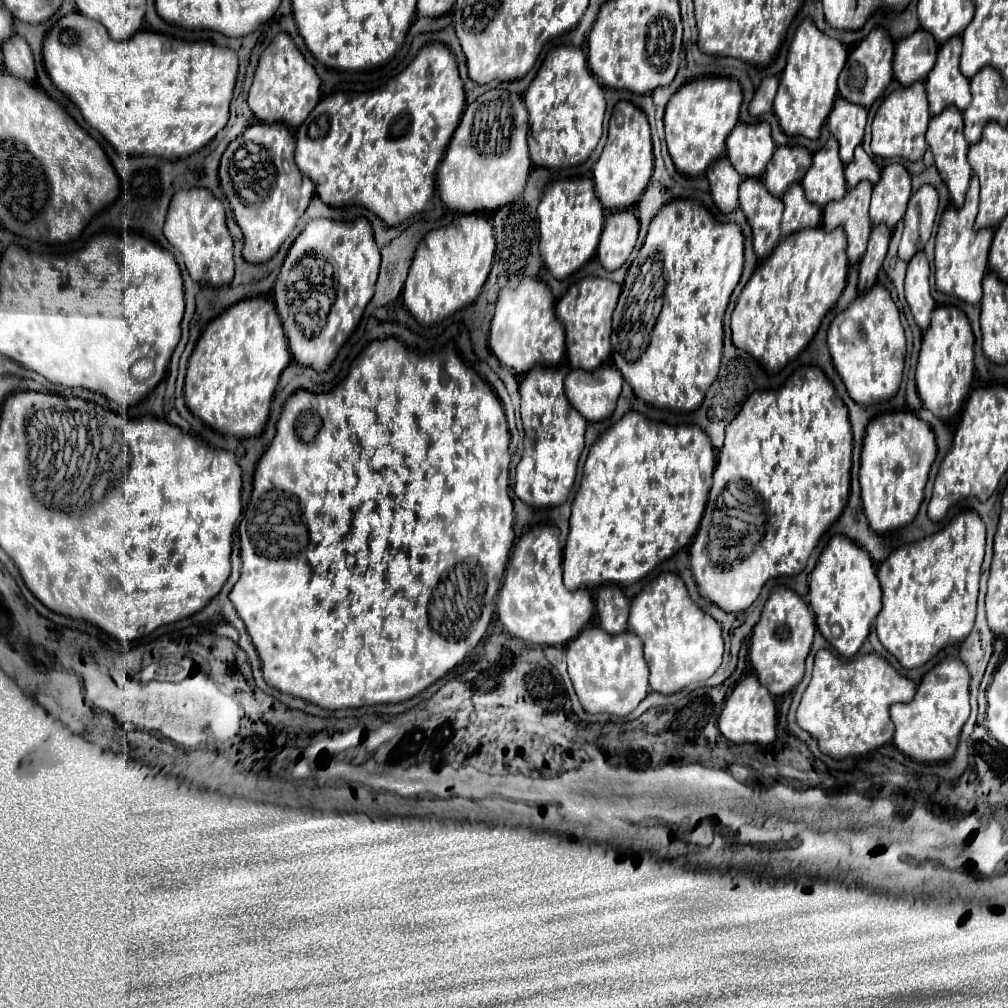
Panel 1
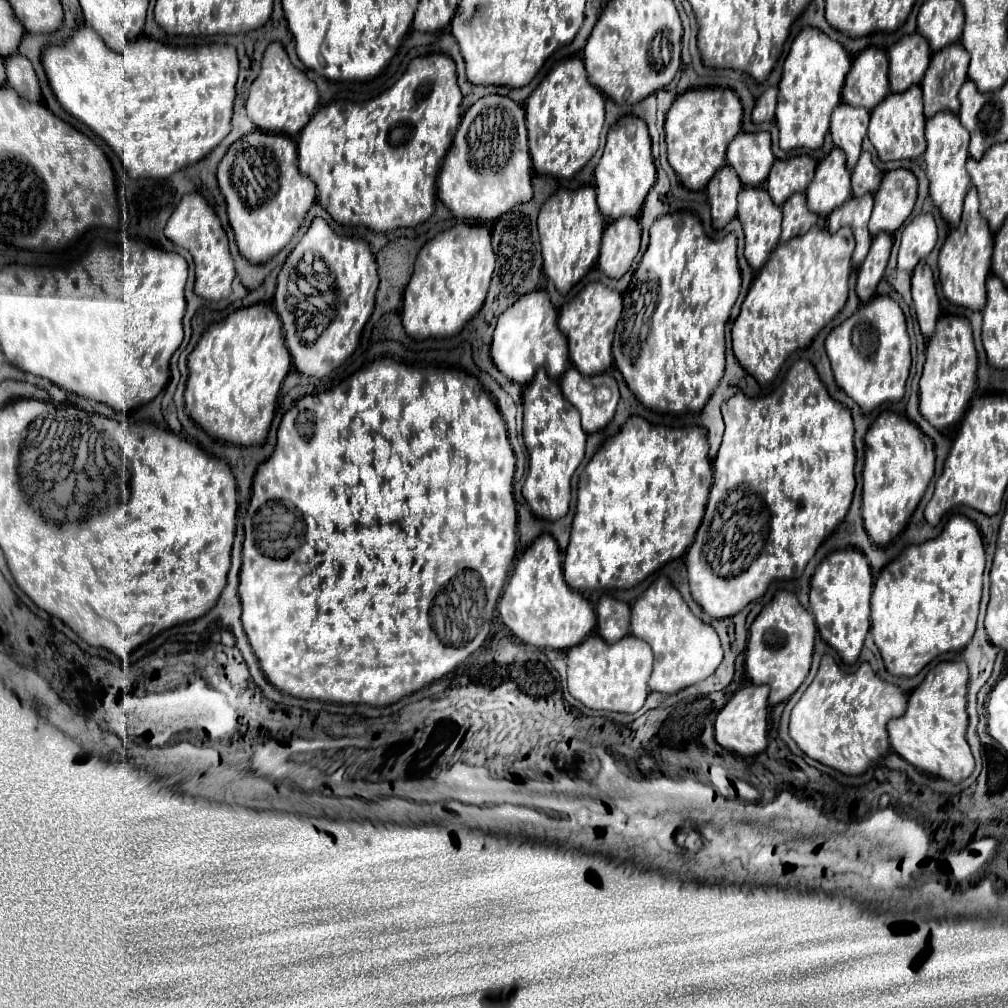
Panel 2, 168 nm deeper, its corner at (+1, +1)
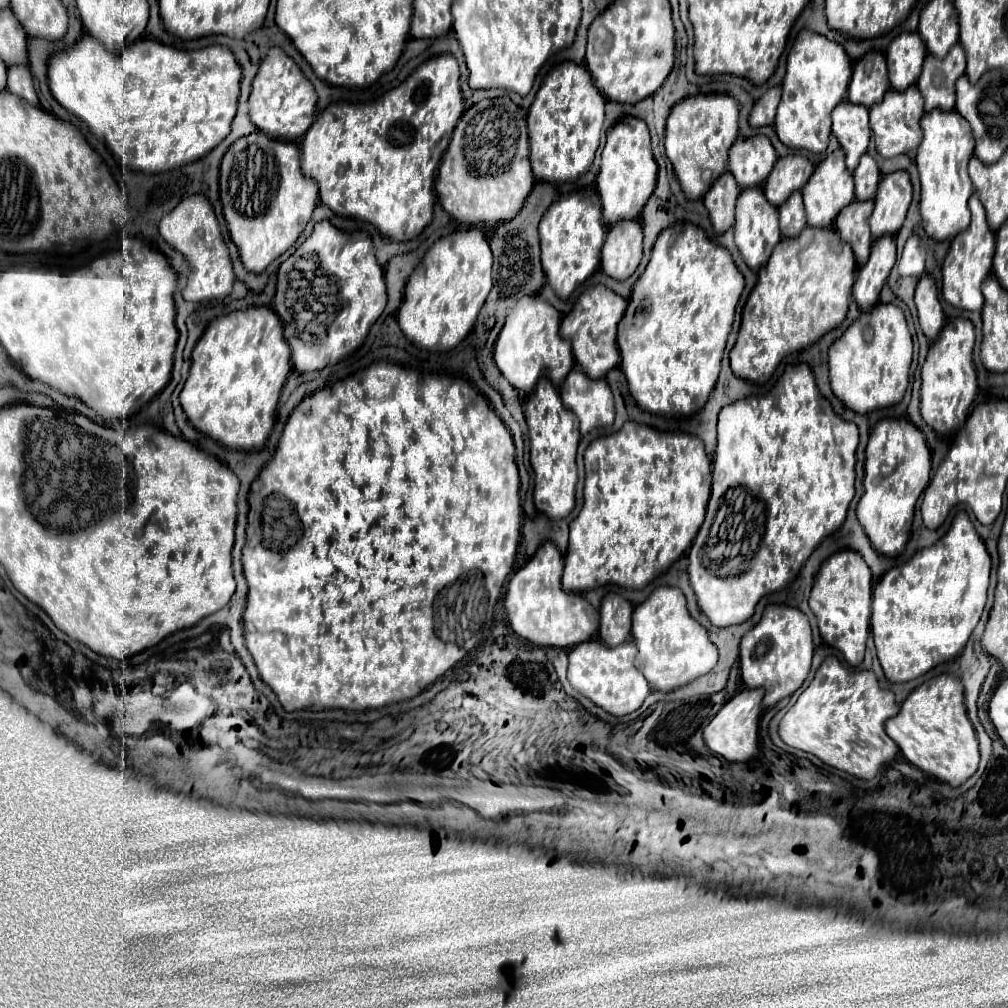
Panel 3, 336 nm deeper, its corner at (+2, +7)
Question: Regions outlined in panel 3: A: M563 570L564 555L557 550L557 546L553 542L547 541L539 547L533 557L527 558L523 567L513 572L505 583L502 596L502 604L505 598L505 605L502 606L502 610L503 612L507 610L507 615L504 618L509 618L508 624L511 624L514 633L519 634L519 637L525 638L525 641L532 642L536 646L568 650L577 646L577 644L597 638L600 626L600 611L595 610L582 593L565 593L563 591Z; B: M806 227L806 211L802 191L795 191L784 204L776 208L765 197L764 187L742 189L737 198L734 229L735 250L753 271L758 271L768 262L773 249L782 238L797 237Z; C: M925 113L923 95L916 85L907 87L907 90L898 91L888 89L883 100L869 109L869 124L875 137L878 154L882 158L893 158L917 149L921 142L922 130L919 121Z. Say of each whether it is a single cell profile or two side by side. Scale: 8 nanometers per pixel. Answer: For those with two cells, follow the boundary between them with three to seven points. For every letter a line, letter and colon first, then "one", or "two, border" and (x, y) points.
A: one
B: two, border (778, 208), (777, 221), (782, 237)
C: one

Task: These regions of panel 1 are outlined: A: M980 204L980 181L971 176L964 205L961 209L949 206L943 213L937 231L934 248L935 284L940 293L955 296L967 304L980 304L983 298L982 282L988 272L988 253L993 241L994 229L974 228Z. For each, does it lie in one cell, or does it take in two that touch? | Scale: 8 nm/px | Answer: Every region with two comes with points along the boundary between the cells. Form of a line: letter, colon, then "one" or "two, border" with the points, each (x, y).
A: one

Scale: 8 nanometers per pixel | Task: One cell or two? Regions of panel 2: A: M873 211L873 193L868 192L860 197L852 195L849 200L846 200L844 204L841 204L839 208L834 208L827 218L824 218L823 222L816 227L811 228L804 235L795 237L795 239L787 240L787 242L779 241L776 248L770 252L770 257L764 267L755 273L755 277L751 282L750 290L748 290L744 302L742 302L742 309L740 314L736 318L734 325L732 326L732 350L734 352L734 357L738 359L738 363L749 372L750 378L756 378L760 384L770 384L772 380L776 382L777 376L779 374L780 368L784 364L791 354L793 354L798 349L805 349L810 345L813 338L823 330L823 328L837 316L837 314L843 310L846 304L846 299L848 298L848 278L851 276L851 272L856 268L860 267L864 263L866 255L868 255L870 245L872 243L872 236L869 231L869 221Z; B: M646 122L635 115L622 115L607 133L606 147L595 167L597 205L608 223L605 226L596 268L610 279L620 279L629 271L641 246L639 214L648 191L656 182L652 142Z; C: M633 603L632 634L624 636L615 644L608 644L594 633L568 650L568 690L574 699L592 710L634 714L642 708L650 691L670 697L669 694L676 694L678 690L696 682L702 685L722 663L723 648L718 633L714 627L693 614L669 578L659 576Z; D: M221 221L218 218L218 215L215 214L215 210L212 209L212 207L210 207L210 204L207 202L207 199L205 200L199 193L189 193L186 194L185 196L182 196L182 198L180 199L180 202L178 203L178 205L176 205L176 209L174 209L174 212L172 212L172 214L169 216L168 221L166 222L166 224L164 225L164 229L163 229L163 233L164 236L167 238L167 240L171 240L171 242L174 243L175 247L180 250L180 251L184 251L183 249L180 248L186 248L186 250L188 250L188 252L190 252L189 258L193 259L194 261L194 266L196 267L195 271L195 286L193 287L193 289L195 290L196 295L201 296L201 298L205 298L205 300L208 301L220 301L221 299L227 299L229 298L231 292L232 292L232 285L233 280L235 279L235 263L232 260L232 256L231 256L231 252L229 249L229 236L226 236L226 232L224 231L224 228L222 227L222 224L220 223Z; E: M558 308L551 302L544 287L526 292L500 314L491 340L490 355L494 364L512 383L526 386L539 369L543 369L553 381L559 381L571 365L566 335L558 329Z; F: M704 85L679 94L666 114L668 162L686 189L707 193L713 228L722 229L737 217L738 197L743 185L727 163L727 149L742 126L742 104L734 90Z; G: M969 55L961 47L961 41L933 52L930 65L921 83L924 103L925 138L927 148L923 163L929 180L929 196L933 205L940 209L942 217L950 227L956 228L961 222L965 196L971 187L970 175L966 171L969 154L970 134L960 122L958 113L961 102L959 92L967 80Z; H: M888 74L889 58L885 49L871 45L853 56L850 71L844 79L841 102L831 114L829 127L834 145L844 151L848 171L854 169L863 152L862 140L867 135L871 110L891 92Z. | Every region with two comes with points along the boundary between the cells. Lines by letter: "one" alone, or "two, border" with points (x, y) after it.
A: two, border (825, 223), (831, 232), (845, 226), (851, 230), (854, 246), (850, 262), (855, 268)
B: two, border (638, 217), (622, 215), (608, 222)
C: two, border (631, 634), (642, 639), (652, 652), (652, 669), (647, 680), (648, 687), (651, 690)
D: one
E: one
F: two, border (726, 162), (707, 181), (705, 189)
G: two, border (957, 115), (951, 111), (943, 110), (926, 119)
H: two, border (841, 101), (843, 100), (846, 103), (863, 107), (870, 111)

